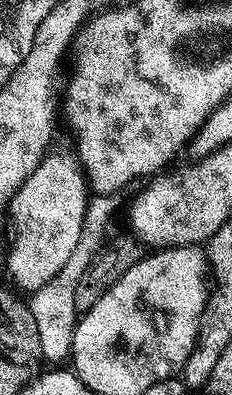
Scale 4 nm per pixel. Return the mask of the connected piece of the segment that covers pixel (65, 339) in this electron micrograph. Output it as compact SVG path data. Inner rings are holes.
M120 188L111 193L94 193L90 197L87 210L84 212L83 230L80 231L78 245L67 258L66 265L59 270L59 274L55 278L33 292L28 299L31 316L35 319L35 326L38 327L41 356L48 365L62 365L59 363L64 359L66 361L72 353L74 330L79 319L75 306L75 289L82 280L83 274L96 259L96 255L102 247L103 236L109 220L124 204L127 195L129 195L128 189Z

